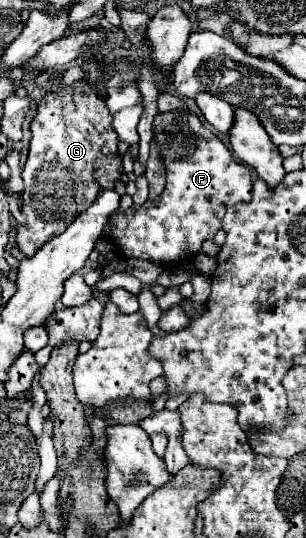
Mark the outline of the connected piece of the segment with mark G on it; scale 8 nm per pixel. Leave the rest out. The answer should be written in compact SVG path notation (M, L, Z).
M53 77L47 95L37 103L37 113L31 121L31 135L31 147L21 175L25 181L23 215L27 219L27 227L17 227L17 245L25 253L25 257L35 255L35 251L43 243L47 243L47 239L53 239L57 235L55 221L75 219L79 211L85 211L95 201L95 195L99 195L101 189L115 189L115 181L119 181L123 175L119 139L115 131L111 131L109 110L105 101L99 99L99 95L95 95L95 89L91 89L91 85L85 81L63 87L61 77Z

